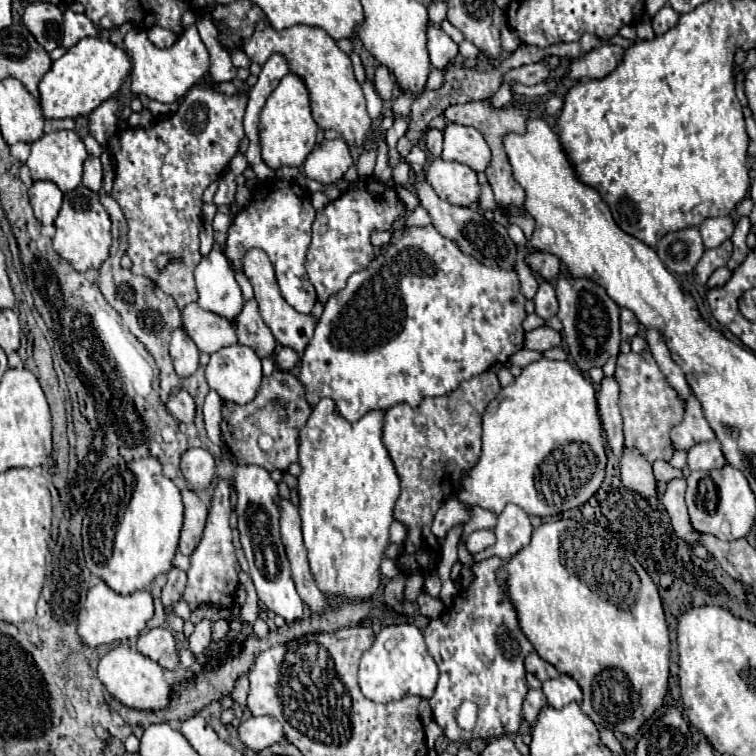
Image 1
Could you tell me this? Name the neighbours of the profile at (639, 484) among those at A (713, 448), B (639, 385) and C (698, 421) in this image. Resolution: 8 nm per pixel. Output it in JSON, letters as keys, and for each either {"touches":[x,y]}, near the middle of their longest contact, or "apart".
{"A":"apart","B":{"touches":[639,452]},"C":"apart"}

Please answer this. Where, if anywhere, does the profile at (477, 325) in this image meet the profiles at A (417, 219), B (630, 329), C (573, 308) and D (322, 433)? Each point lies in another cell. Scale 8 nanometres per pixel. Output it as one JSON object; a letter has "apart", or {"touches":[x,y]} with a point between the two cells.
{"A":{"touches":[419,226]},"B":"apart","C":"apart","D":{"touches":[341,415]}}

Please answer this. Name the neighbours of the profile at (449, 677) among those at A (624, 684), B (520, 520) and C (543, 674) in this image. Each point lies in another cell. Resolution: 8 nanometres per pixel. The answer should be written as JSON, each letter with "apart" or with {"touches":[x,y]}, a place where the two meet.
{"A":{"touches":[515,607]},"B":{"touches":[491,556]},"C":{"touches":[524,660]}}

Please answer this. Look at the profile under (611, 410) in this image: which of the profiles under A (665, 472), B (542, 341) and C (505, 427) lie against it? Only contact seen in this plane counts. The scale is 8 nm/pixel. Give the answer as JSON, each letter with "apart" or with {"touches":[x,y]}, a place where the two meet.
{"A":"apart","B":"apart","C":{"touches":[600,419]}}

